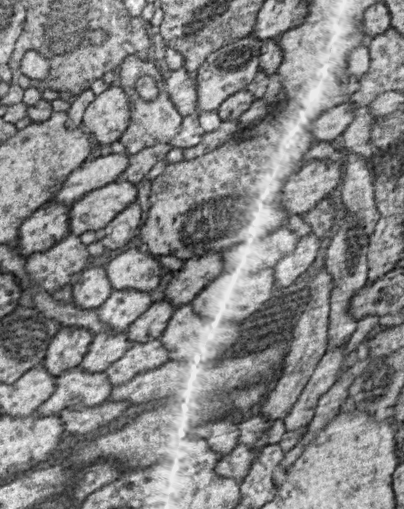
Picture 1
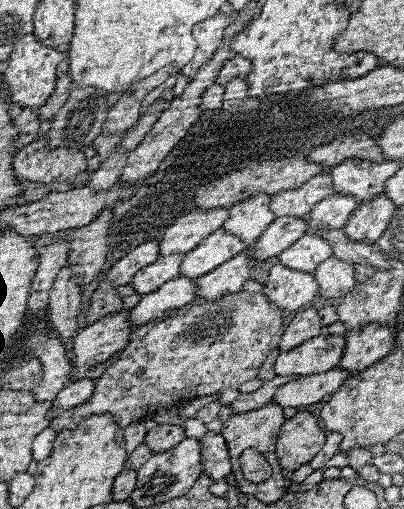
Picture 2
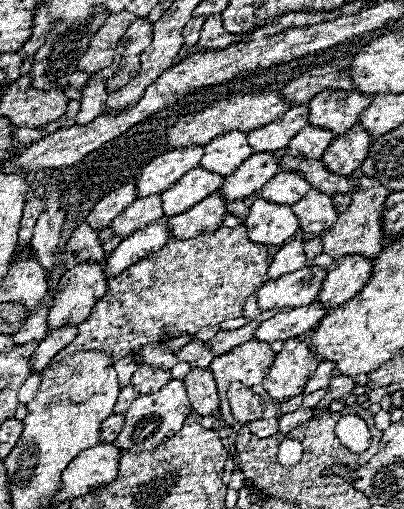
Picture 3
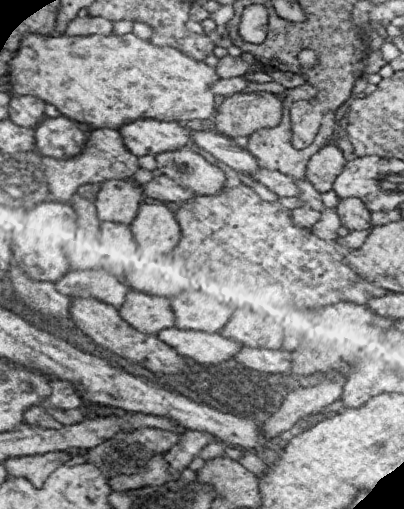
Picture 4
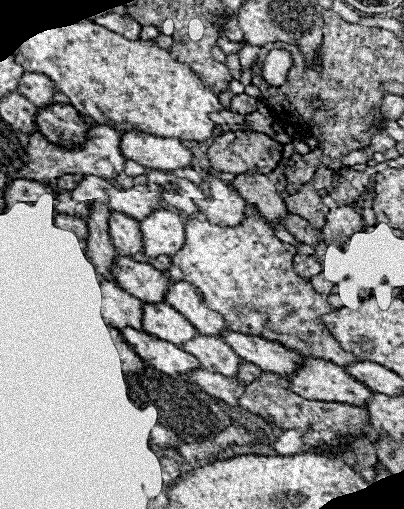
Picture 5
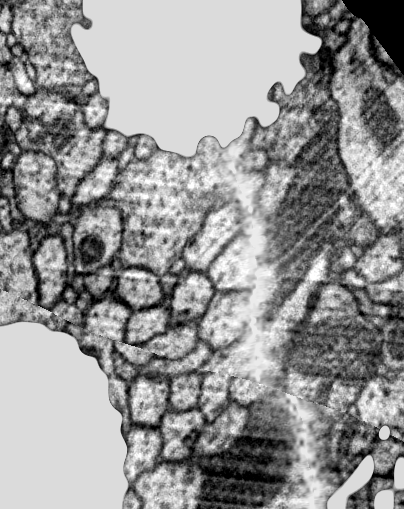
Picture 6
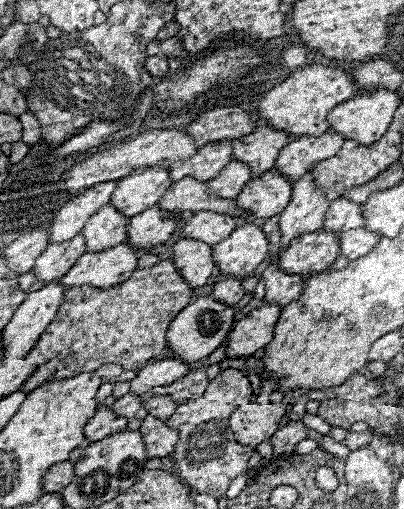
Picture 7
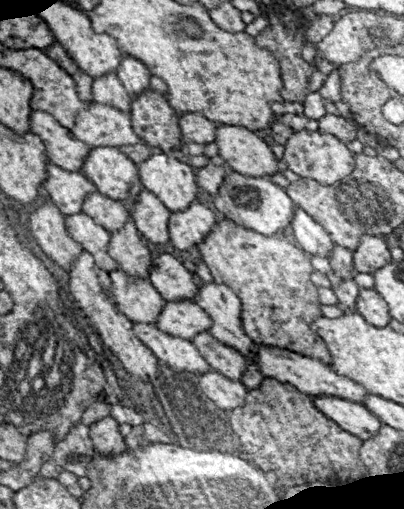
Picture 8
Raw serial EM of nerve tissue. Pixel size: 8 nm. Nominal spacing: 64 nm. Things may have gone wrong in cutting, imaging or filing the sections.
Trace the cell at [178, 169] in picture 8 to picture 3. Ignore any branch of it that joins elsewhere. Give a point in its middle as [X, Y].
[317, 212]

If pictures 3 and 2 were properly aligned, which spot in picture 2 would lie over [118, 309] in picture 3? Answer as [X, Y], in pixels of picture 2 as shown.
[130, 370]

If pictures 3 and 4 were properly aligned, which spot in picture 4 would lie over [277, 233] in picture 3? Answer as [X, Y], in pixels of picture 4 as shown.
[154, 215]

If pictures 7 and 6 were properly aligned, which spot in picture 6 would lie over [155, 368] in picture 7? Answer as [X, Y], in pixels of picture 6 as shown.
[111, 175]

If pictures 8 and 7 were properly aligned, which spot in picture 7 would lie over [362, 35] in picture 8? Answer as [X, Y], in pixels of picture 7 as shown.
[368, 485]

